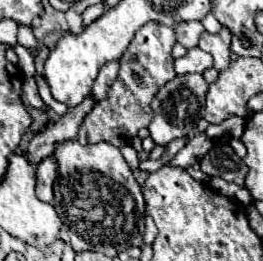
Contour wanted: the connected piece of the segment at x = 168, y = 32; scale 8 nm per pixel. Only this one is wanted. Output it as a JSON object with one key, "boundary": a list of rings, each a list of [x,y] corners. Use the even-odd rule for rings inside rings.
{"boundary":[[[147,23],[143,25],[133,41],[129,43],[127,51],[119,59],[119,75],[107,93],[107,101],[95,103],[95,107],[85,115],[81,127],[79,127],[79,143],[111,143],[115,147],[125,147],[131,143],[131,139],[137,135],[141,127],[149,127],[153,119],[151,101],[157,95],[157,91],[176,76],[171,57],[171,49],[176,44],[173,27]]]}

